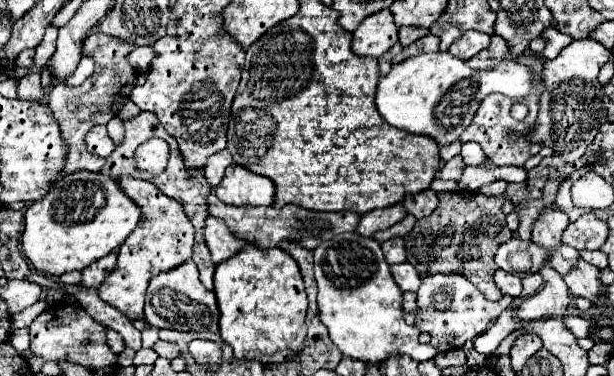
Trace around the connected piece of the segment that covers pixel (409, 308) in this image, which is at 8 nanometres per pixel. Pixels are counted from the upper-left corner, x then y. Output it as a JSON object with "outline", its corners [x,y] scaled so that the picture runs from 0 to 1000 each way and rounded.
{"outline":[[[656,777],[656,835],[660,835],[663,862],[676,862],[676,830],[679,830],[676,782],[673,777]]]}

